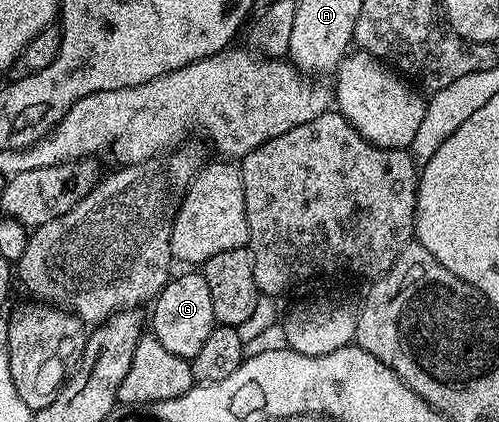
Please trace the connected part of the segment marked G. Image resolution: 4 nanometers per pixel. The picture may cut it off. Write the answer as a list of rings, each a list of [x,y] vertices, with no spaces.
[[[204,273],[181,274],[170,277],[169,283],[157,293],[151,303],[153,309],[152,337],[167,348],[167,352],[175,352],[175,356],[190,360],[203,348],[207,336],[211,336],[215,325],[215,307],[211,304],[211,288],[207,288]]]

